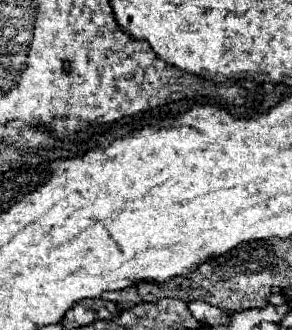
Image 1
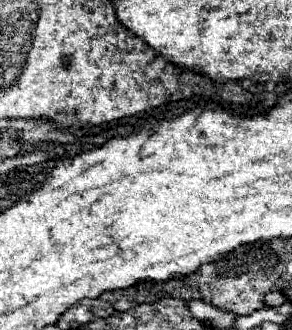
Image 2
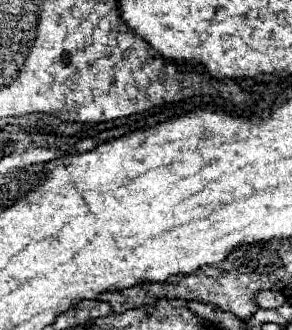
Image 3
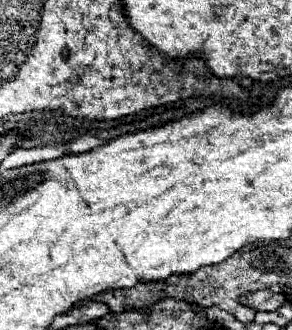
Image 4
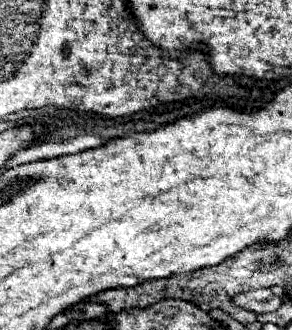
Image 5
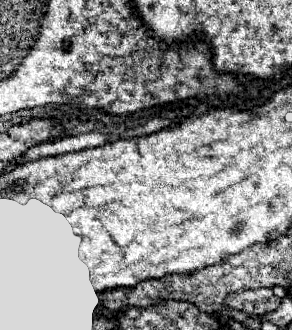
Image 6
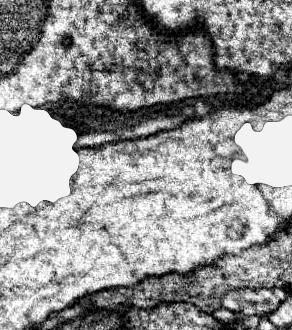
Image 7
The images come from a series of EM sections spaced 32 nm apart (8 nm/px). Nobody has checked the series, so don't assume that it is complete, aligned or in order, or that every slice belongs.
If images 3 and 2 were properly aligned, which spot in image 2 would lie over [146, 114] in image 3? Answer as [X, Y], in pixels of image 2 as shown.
[146, 114]

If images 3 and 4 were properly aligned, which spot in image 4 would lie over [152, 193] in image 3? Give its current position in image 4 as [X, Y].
[152, 193]

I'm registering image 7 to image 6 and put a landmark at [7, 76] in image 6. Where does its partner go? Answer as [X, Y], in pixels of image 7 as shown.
[7, 76]

